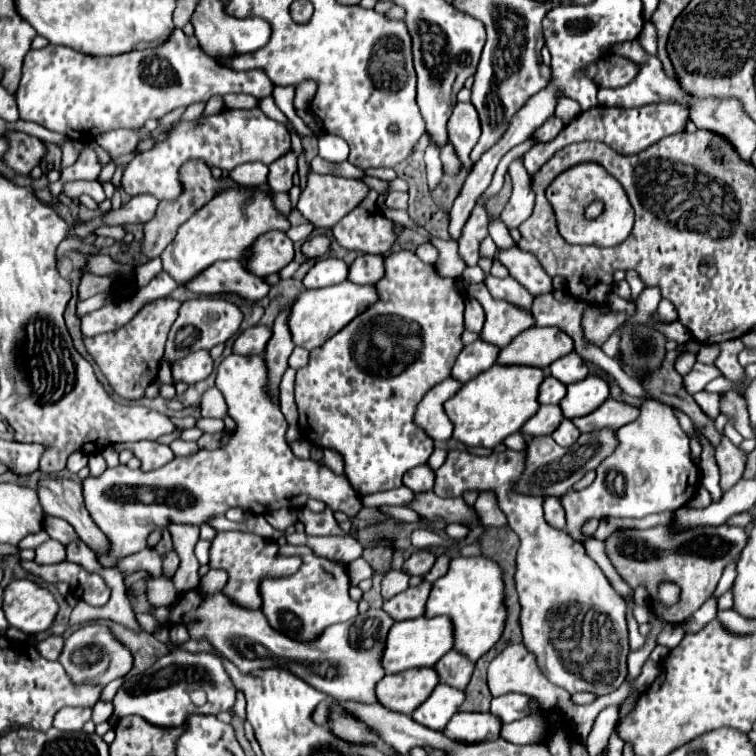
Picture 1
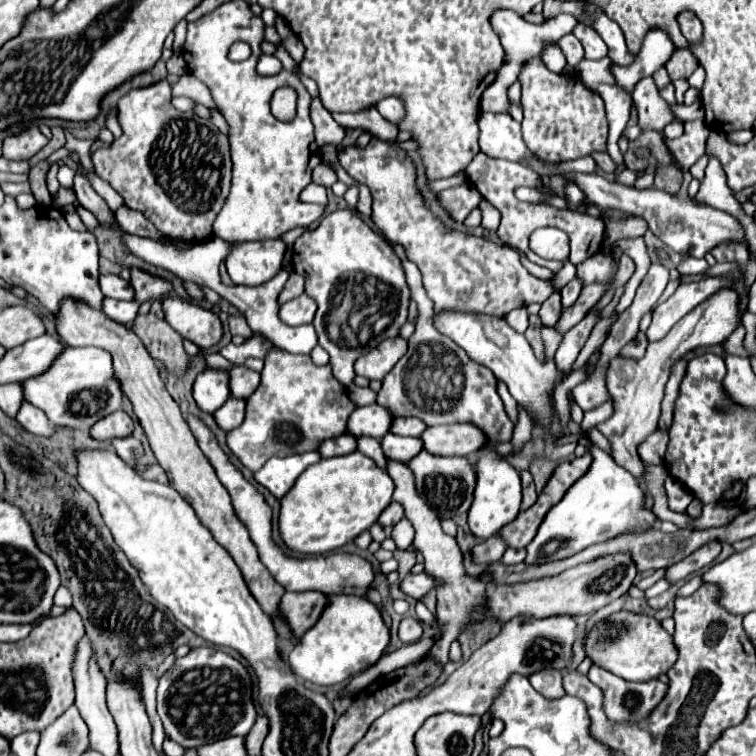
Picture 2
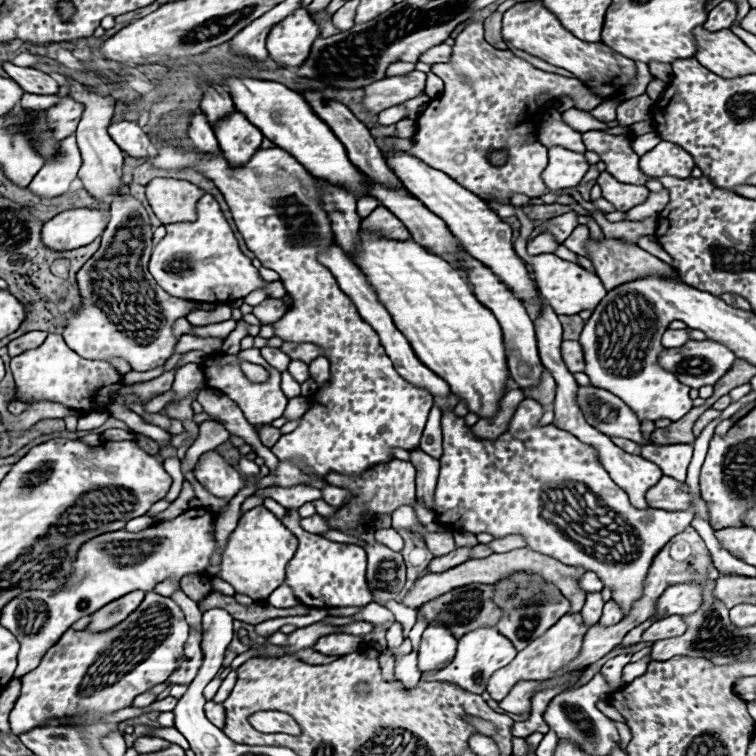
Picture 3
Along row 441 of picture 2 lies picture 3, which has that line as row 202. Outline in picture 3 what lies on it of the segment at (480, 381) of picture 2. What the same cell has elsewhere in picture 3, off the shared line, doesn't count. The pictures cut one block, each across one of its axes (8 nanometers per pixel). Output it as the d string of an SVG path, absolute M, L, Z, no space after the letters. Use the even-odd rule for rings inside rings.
M470 22L454 38L450 64L434 64L432 72L444 80L446 88L416 118L416 134L412 136L412 148L406 154L444 172L482 200L498 204L510 204L510 196L516 192L530 198L538 198L548 192L540 178L548 164L548 150L534 140L534 134L546 114L546 110L540 108L550 106L540 106L536 102L538 96L546 94L550 100L570 96L574 106L580 110L594 110L602 102L576 78L538 70L508 50L492 48L484 40L482 22ZM494 150L508 152L502 166L492 166L488 162L486 156Z

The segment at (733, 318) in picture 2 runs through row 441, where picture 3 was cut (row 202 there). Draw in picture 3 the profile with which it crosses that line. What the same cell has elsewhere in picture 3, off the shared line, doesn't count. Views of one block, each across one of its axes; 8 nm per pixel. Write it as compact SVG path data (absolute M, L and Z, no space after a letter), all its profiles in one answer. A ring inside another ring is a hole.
M602 172L596 182L602 188L602 198L606 198L616 210L622 210L622 212L628 212L630 208L642 204L646 196L650 196L650 190L646 186L622 184L614 180L608 172Z

